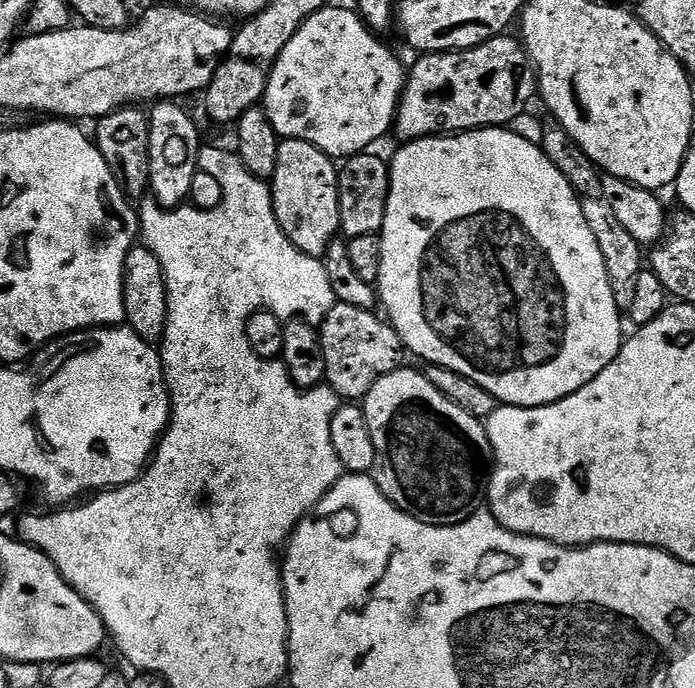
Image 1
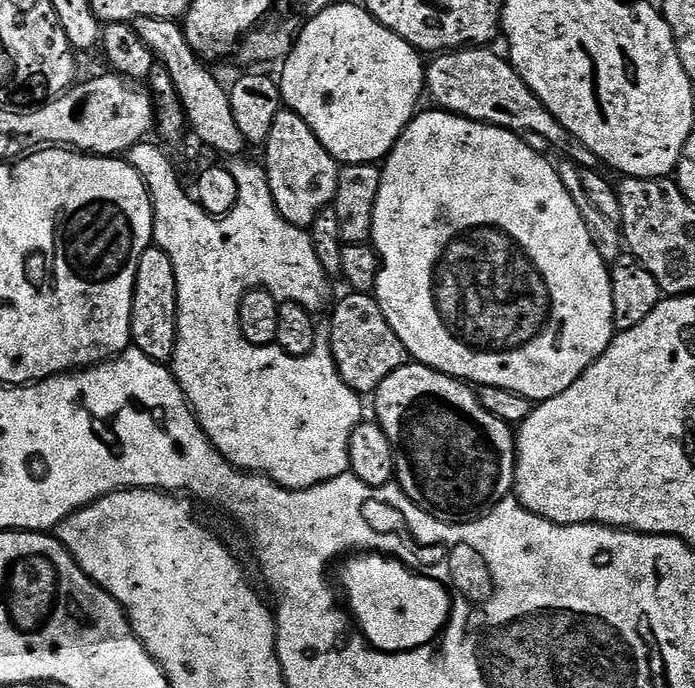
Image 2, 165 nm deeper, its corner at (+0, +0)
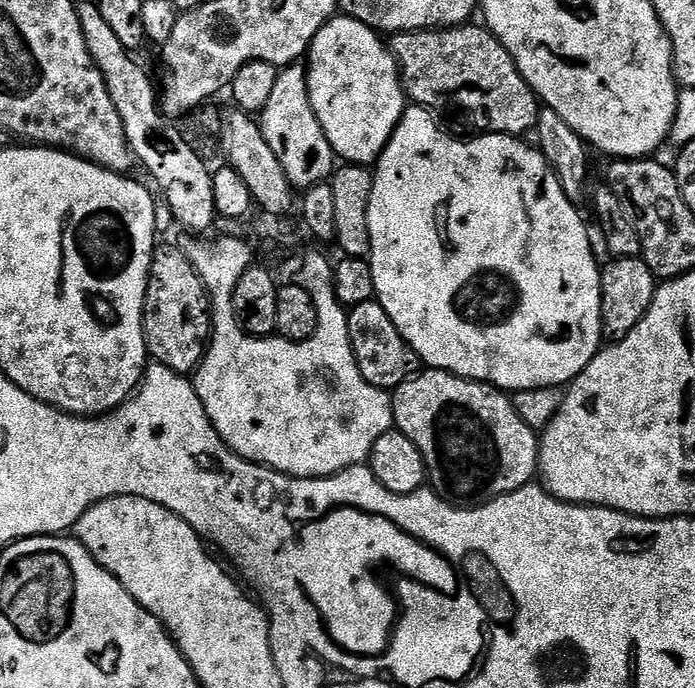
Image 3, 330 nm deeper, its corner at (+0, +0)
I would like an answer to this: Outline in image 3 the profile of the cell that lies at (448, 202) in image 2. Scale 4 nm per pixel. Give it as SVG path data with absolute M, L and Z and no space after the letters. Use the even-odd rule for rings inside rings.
M405 107L400 125L394 130L384 153L374 164L370 194L370 263L374 270L375 299L390 314L390 322L398 326L398 334L424 360L429 369L453 372L464 380L478 380L509 393L534 390L542 386L564 388L576 379L596 357L602 347L601 265L596 265L588 228L580 217L581 209L566 198L554 170L546 162L539 147L523 144L515 136L476 134L473 140L455 140L436 125L427 107Z

